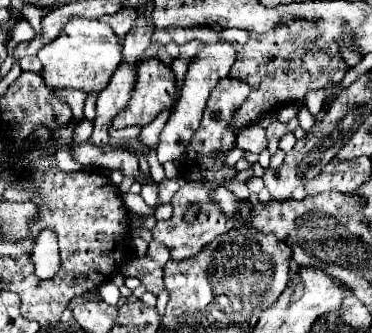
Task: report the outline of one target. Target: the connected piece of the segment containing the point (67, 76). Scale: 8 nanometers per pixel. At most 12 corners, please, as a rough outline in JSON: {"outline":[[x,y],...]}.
{"outline":[[70,19],[38,51],[52,89],[100,93],[122,61],[108,25]]}

